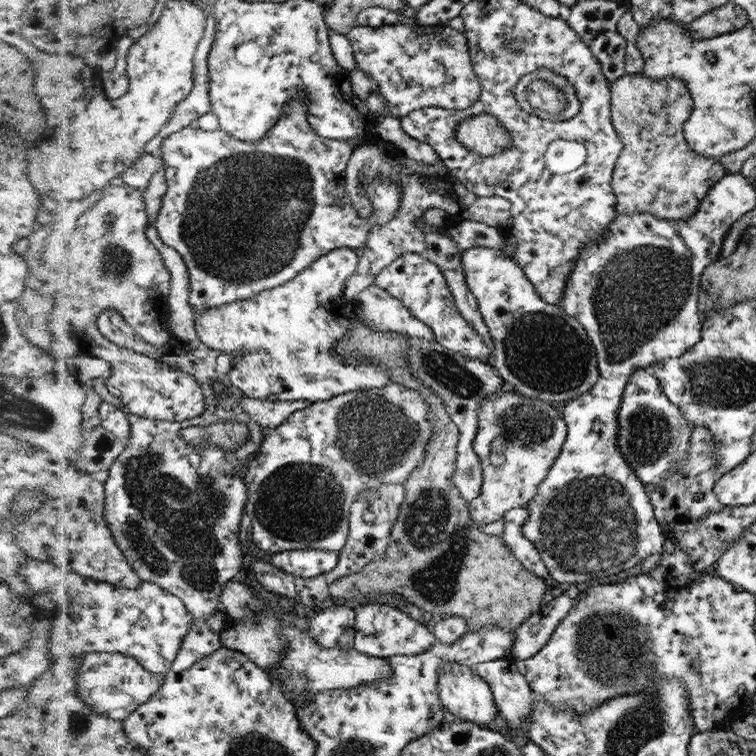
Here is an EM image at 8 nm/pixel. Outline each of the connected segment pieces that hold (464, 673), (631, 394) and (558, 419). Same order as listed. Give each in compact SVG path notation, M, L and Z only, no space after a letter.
M445 662L441 667L439 685L441 687L441 699L446 705L449 716L454 714L462 720L482 727L488 726L496 718L496 706L494 706L494 700L492 700L493 689L468 664Z
M638 369L634 373L634 381L626 387L621 400L619 419L620 438L618 449L621 450L628 463L632 465L637 476L651 486L651 490L671 475L670 472L674 470L675 465L679 465L680 462L685 462L687 459L686 451L690 450L694 428L683 416L681 409L668 399L660 382L652 375L650 370Z
M508 386L501 392L486 398L481 405L474 448L484 469L484 483L481 486L480 496L468 501L469 511L479 526L504 519L513 508L527 506L537 495L538 487L561 455L562 446L567 438L566 421L560 416L556 407L557 404L552 402L544 403L543 400L524 397Z

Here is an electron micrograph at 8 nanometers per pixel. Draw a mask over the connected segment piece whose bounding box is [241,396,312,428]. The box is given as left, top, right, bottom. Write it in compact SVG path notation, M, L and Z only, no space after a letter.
M245 396L241 402L248 414L251 414L263 427L278 428L282 426L291 414L311 405L308 400L265 401Z

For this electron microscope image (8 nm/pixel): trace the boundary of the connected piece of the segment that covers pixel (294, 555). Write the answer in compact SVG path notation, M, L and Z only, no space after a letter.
M289 550L273 555L271 561L282 570L302 578L313 579L322 573L334 570L340 556L328 550Z

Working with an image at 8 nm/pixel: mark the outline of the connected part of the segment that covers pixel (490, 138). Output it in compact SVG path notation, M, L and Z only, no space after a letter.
M474 115L458 125L456 136L466 148L473 149L480 156L500 154L513 139L495 116Z

